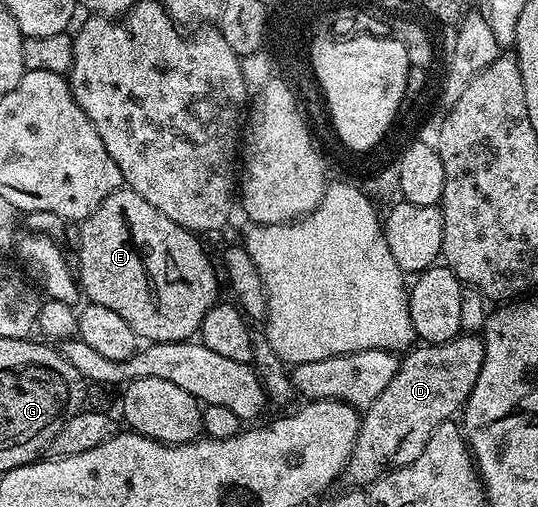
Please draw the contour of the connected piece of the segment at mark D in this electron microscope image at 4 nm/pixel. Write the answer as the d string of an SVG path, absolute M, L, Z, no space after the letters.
M462 334L442 344L422 343L414 347L398 363L395 378L391 378L389 385L383 389L383 394L379 394L379 398L375 398L375 402L371 402L371 406L364 409L361 429L344 470L344 475L349 476L348 483L353 486L369 486L374 480L381 479L384 473L415 462L415 458L423 454L423 446L431 442L431 434L435 434L439 425L452 421L456 417L453 415L456 412L458 415L464 409L465 402L483 370L484 361L485 342L477 334Z

